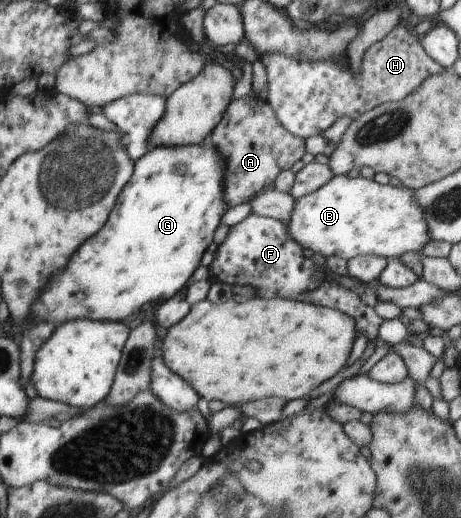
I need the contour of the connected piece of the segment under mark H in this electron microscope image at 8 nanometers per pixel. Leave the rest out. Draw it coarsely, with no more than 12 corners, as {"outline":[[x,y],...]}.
{"outline":[[410,27],[354,74],[330,60],[260,58],[266,100],[299,138],[403,100],[444,71]]}

